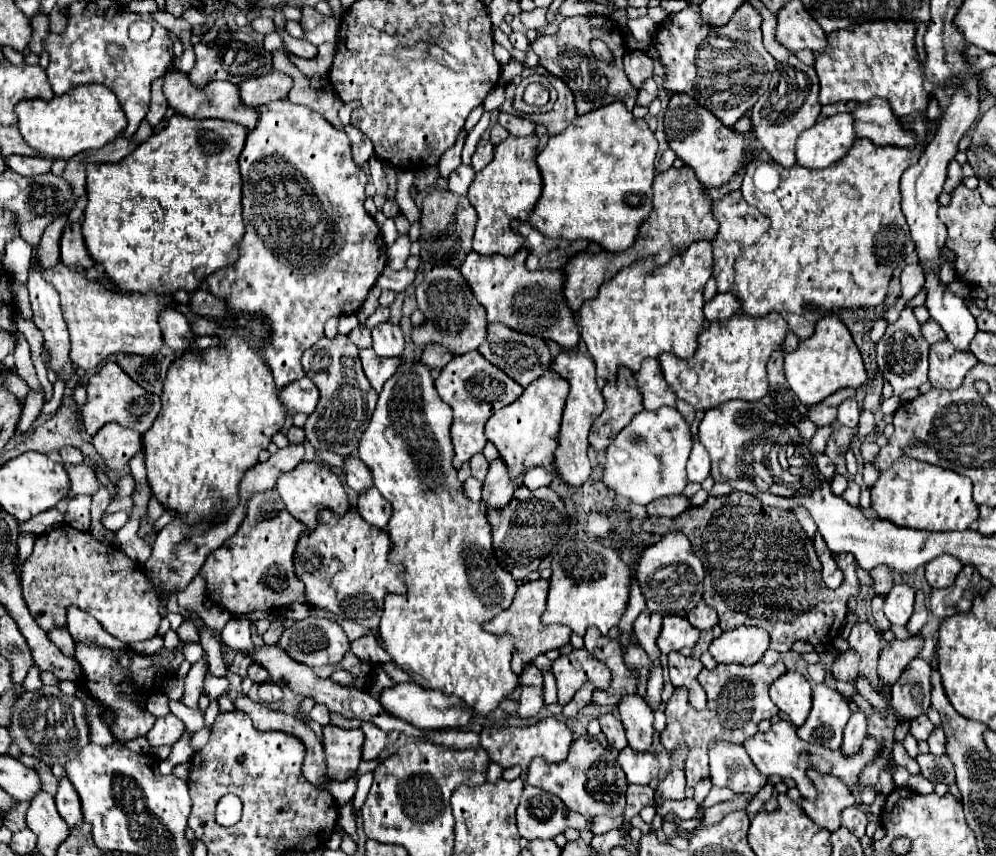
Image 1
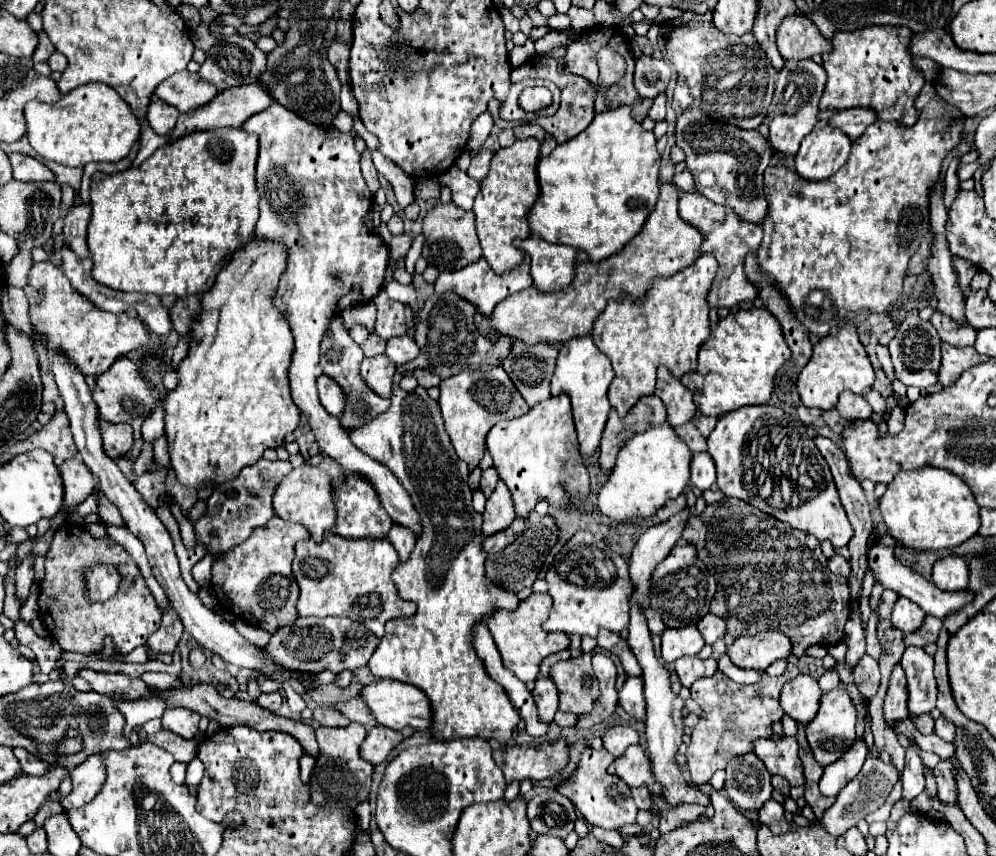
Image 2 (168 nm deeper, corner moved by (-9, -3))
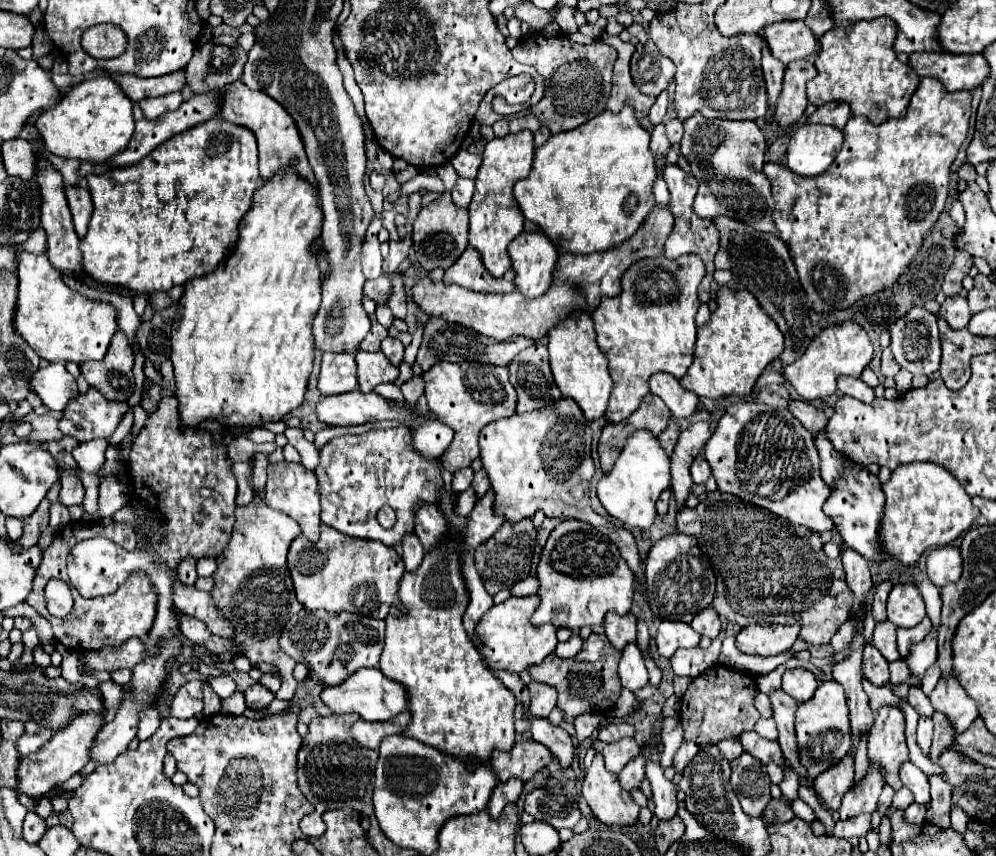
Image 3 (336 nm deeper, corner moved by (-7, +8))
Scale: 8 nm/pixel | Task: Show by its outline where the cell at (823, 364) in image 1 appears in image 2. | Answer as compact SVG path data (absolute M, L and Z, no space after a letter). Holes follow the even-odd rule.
M847 323L837 335L821 337L819 343L813 347L813 357L797 379L797 391L799 391L803 405L827 411L827 409L835 407L837 397L843 389L849 389L855 393L865 393L871 389L873 381L875 381L875 371L871 367L867 351L863 349L863 345L857 337L855 325Z

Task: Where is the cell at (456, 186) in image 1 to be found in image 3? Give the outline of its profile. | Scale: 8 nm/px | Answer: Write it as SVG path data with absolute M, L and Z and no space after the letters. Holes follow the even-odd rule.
M459 176L457 182L455 182L455 186L453 186L453 190L451 190L453 204L467 208L469 202L471 202L473 190L475 190L475 180L471 180L471 178L461 178L461 176Z

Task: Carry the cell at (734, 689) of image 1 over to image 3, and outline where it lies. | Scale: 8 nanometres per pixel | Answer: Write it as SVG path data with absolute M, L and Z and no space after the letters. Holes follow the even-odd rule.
M713 666L705 670L701 676L693 678L687 692L681 696L681 724L685 730L685 738L681 748L677 750L673 764L677 770L683 770L701 748L709 744L717 744L725 738L739 740L741 732L753 730L753 724L761 718L759 710L755 708L755 696L759 694L757 676L747 672L735 672L723 666Z

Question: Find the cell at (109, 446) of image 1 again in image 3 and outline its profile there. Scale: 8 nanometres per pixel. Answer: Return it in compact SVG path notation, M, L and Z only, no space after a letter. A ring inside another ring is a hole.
M95 388L69 402L59 422L65 436L75 436L79 442L109 440L119 422L129 412L125 402L109 402Z

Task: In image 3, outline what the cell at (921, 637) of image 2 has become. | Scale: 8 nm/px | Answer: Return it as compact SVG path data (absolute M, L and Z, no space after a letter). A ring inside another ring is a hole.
M929 616L925 620L921 620L917 626L913 628L899 628L897 630L897 644L899 644L899 652L901 652L901 658L909 654L909 646L915 644L915 642L921 642L927 634L931 632L931 620Z

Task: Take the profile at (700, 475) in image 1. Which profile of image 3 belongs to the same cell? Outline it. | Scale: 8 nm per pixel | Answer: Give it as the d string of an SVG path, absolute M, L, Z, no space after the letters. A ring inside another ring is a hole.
M699 454L699 456L693 460L693 464L691 464L691 476L693 476L693 482L695 482L695 484L707 482L707 478L711 476L711 468L709 468L709 464L707 464L707 460L705 460L703 454Z

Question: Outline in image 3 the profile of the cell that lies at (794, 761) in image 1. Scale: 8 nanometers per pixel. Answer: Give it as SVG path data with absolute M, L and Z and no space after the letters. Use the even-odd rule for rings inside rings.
M743 732L741 734L741 744L743 744L745 752L755 756L763 764L775 762L781 768L785 768L785 764L787 764L777 740L765 740L765 738L757 736L757 732Z

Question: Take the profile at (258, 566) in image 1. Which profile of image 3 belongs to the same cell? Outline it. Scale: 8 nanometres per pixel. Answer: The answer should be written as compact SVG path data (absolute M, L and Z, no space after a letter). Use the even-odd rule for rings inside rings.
M259 496L251 504L237 508L231 540L217 558L217 570L213 574L215 588L211 592L223 616L233 622L235 640L245 648L251 664L277 664L281 678L289 680L289 700L297 690L297 680L293 678L295 660L279 654L277 638L289 616L303 608L295 598L293 580L287 570L287 550L297 534L301 534L297 522L269 508Z

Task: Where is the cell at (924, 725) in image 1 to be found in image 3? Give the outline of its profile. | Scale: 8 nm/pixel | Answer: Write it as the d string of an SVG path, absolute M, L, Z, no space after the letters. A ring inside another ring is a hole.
M911 686L909 688L909 696L907 696L907 702L921 714L921 716L927 716L931 718L933 716L933 708L931 708L931 702L929 698L921 692L919 686Z

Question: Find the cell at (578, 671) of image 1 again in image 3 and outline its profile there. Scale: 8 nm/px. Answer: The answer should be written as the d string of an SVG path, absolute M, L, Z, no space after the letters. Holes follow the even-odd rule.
M591 634L577 656L573 658L557 658L555 654L549 654L541 664L535 664L529 668L531 678L537 682L545 682L559 692L559 708L565 712L565 722L573 722L579 714L585 712L607 712L613 708L615 700L621 692L621 682L617 674L621 652L611 646L605 634Z

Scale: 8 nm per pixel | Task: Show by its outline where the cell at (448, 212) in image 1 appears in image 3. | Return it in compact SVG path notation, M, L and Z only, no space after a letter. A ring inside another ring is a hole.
M445 192L429 206L421 208L415 224L413 224L413 248L417 254L417 262L423 270L433 268L449 268L469 246L469 212L467 208L457 208L451 202L451 196Z

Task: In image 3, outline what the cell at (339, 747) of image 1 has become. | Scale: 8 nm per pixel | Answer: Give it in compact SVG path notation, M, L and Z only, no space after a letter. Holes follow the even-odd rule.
M315 716L309 724L309 734L305 736L299 756L297 774L299 788L305 798L315 806L315 812L323 814L337 808L353 808L363 816L373 814L373 772L377 764L377 752L359 746L351 736L351 726L359 716Z

